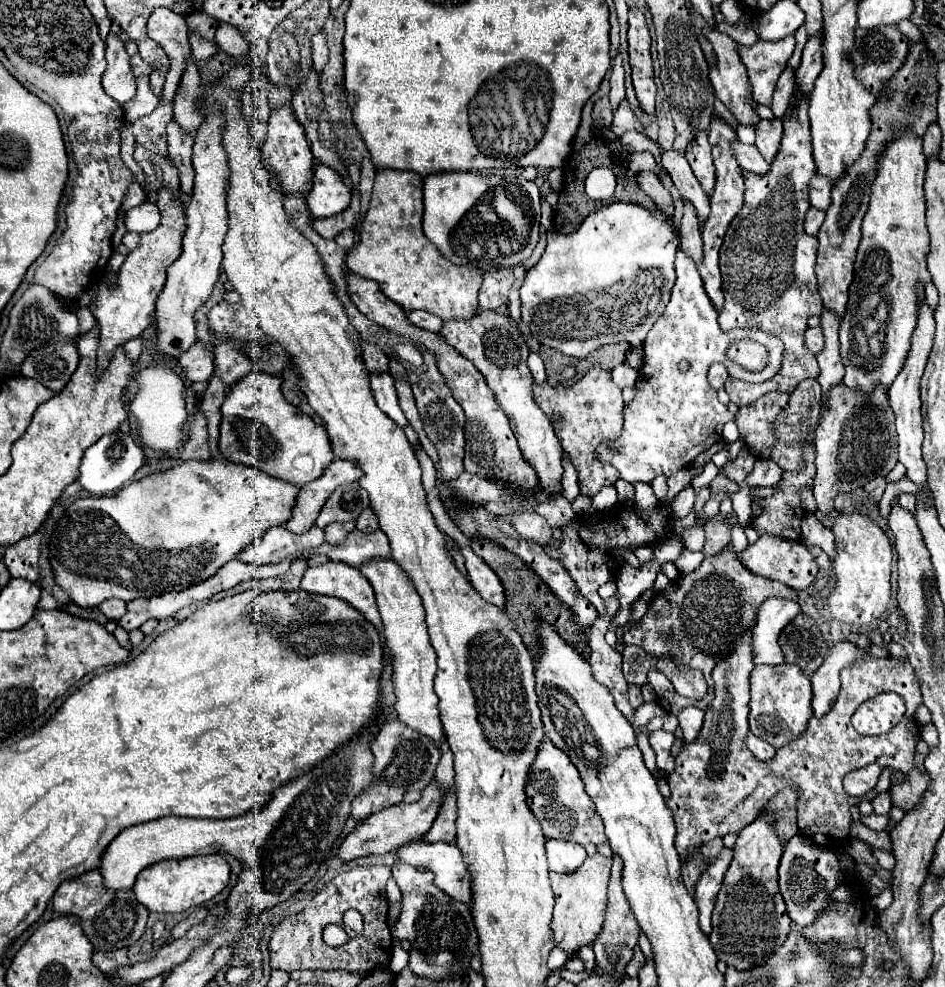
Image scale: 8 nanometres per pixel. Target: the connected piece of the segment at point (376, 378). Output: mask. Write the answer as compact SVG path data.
M371 373L371 389L377 401L377 407L385 411L385 415L391 417L401 429L407 427L405 413L401 413L401 407L397 405L397 391L393 385L393 377L389 373L379 373L379 375Z

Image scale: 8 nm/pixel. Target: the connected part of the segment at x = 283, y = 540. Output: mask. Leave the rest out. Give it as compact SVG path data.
M315 525L305 535L293 535L293 533L285 531L285 527L271 527L263 535L263 541L257 539L257 541L249 543L237 557L243 563L273 565L273 563L285 561L287 557L301 555L301 551L317 549L323 543L325 543L325 533L321 529L317 529Z

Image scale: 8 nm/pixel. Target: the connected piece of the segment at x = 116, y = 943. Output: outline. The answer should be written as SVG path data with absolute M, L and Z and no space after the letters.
M99 869L87 871L77 879L63 881L53 897L55 915L75 915L81 921L83 933L89 937L95 951L113 951L133 945L145 931L149 911L135 899L133 891L111 891L101 883Z

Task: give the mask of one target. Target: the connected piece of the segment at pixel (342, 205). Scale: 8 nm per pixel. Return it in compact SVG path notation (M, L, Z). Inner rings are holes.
M315 165L313 189L307 195L307 205L313 217L331 217L345 211L351 203L351 191L341 175L325 165Z

